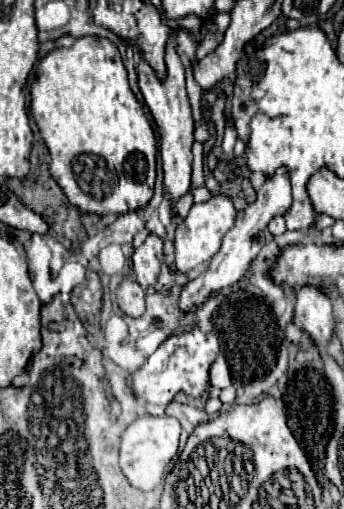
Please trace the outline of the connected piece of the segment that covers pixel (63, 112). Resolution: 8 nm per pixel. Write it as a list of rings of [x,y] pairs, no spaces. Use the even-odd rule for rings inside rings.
[[[80,37],[72,47],[52,49],[38,63],[30,97],[30,113],[52,157],[50,173],[74,207],[96,215],[122,215],[148,205],[156,179],[156,135],[130,91],[124,63],[112,41]]]

